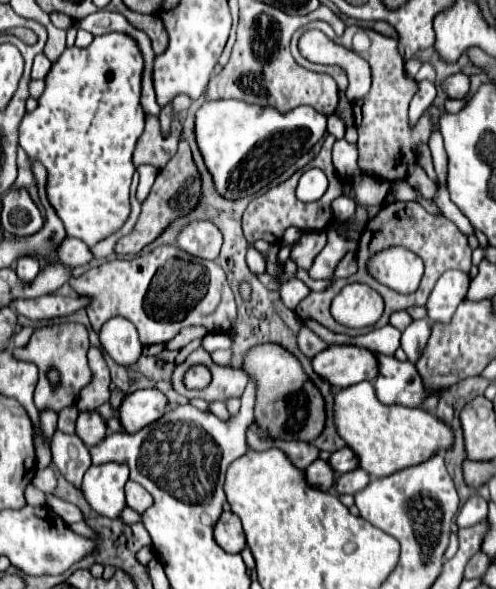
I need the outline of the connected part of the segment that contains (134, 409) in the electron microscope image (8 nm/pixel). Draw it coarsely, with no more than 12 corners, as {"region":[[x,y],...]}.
{"region":[[159,389],[123,397],[119,421],[137,433],[165,413]]}

